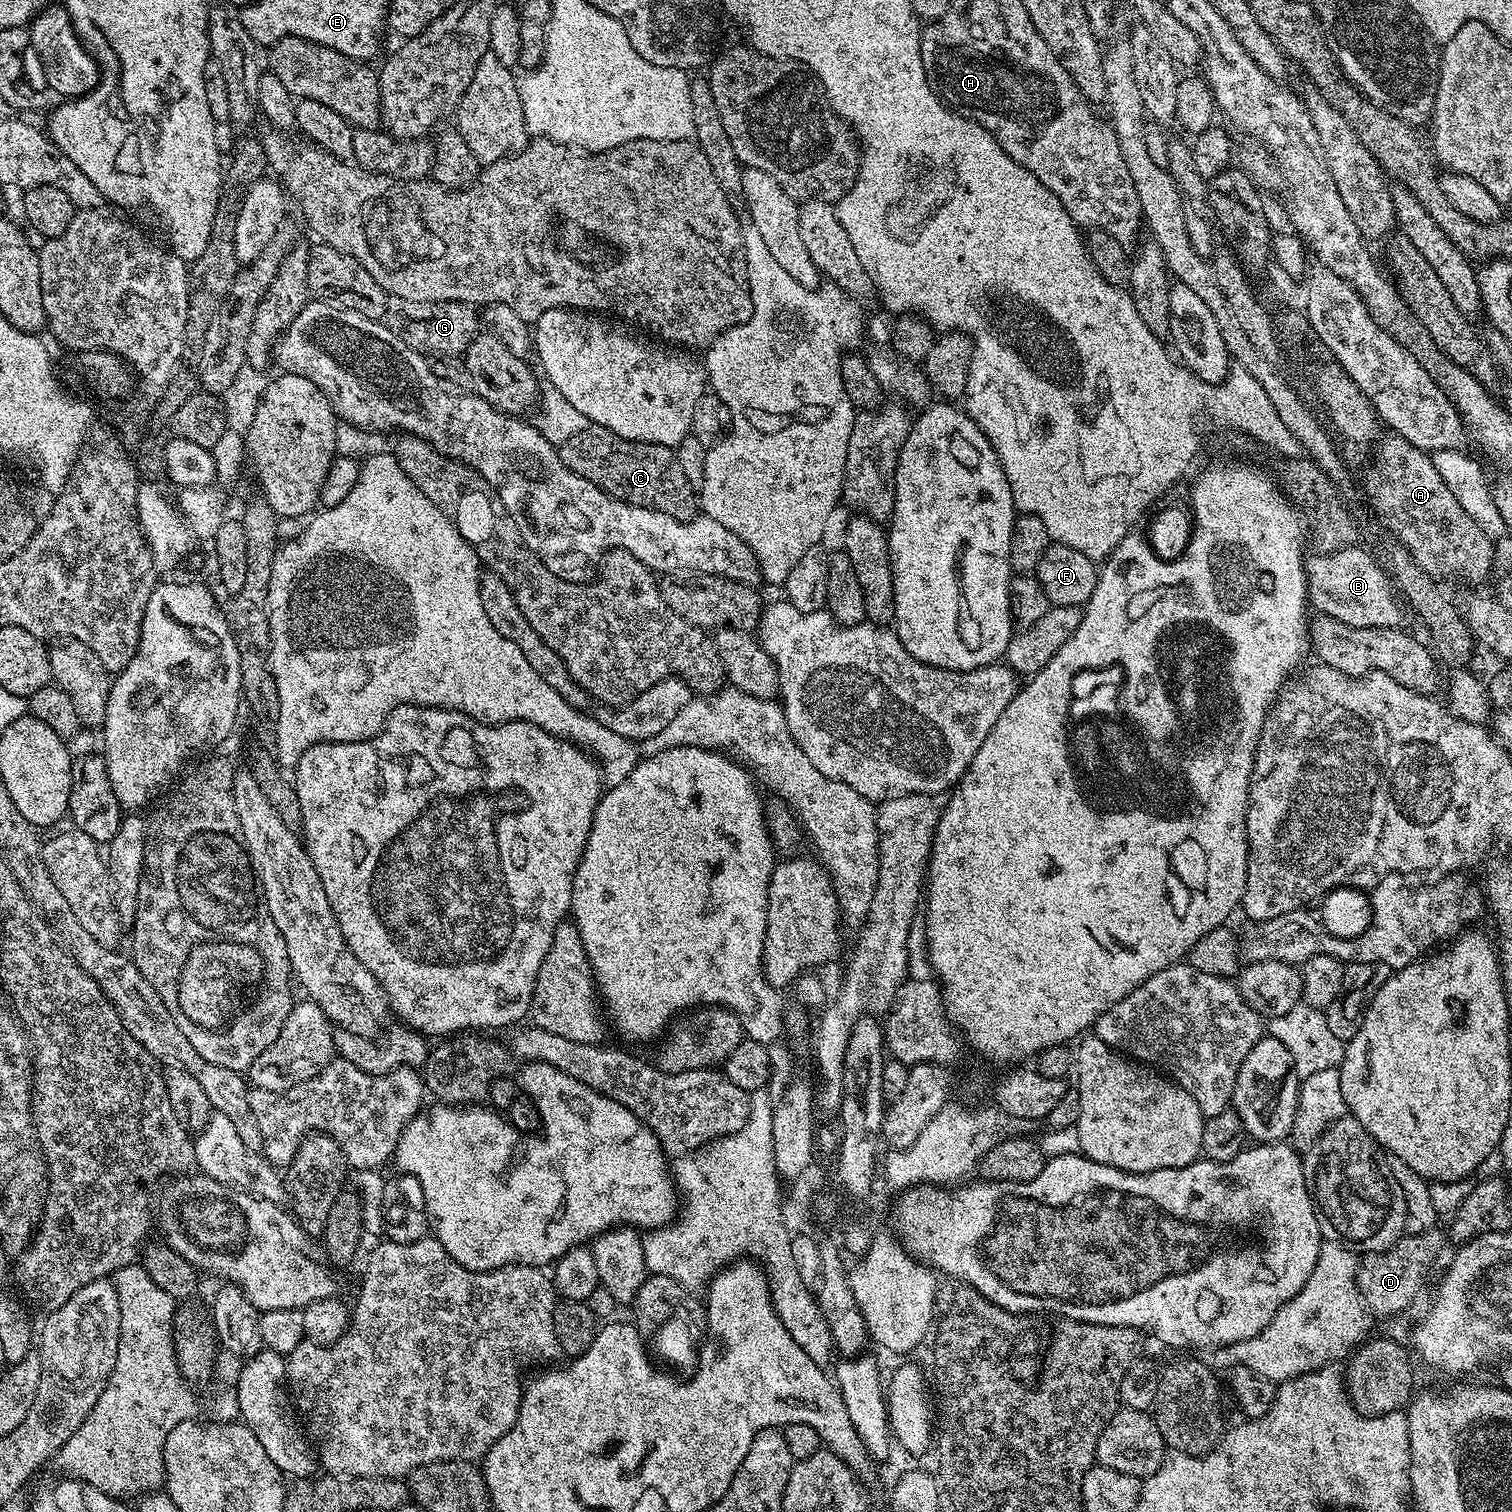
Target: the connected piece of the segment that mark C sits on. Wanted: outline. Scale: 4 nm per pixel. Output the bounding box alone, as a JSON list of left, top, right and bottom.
[559,423,698,520]

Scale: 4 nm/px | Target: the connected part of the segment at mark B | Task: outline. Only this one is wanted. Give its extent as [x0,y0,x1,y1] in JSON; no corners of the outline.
[1306,546,1404,628]

